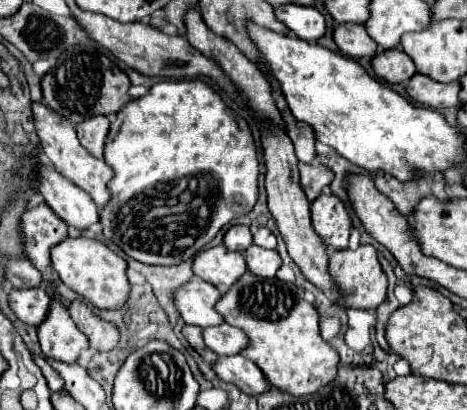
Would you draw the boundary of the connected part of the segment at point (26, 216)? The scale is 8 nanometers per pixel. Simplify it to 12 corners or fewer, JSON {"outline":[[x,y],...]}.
{"outline":[[45,203],[21,217],[23,255],[49,267],[67,225]]}

